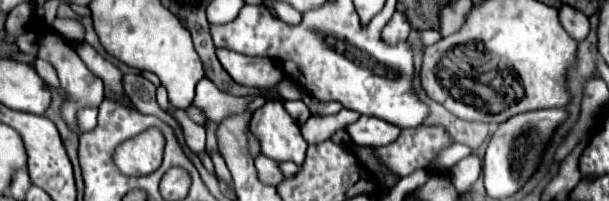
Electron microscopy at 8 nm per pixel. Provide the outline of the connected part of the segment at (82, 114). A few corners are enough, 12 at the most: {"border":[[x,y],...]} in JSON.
{"border":[[78,111],[80,133],[96,127],[98,111]]}

